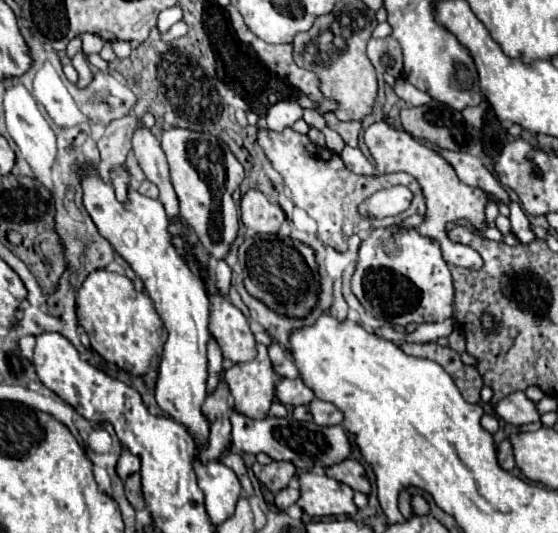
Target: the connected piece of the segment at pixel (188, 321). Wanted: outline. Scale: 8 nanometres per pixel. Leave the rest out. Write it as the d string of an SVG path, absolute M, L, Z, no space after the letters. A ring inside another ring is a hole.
M94 168L86 170L82 178L84 188L84 206L96 222L100 234L116 248L116 252L132 266L138 278L144 282L156 312L168 332L168 340L164 344L162 362L158 368L156 382L156 402L168 412L176 422L188 428L198 446L206 444L208 436L208 420L202 416L200 406L206 398L206 344L210 340L208 332L208 314L210 302L200 284L200 280L190 272L186 262L176 254L170 244L168 234L168 216L164 206L158 200L146 198L136 190L130 190L128 202L120 204L114 196L110 184L104 184L98 178ZM126 234L132 234L134 242L126 242Z

